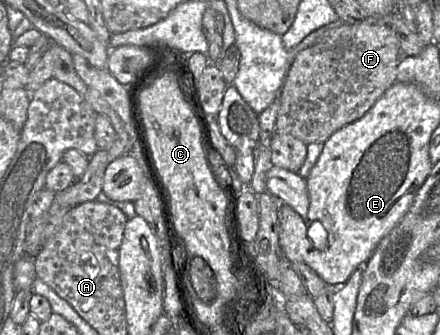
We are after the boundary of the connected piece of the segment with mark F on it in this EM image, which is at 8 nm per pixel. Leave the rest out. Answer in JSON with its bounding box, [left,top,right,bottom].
[275,21,403,143]

